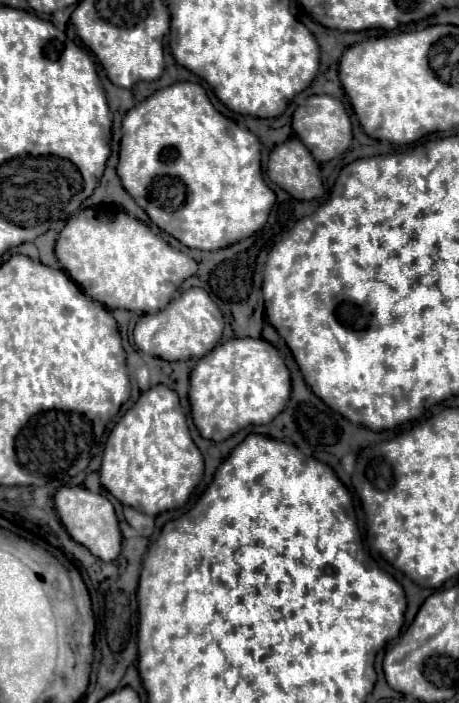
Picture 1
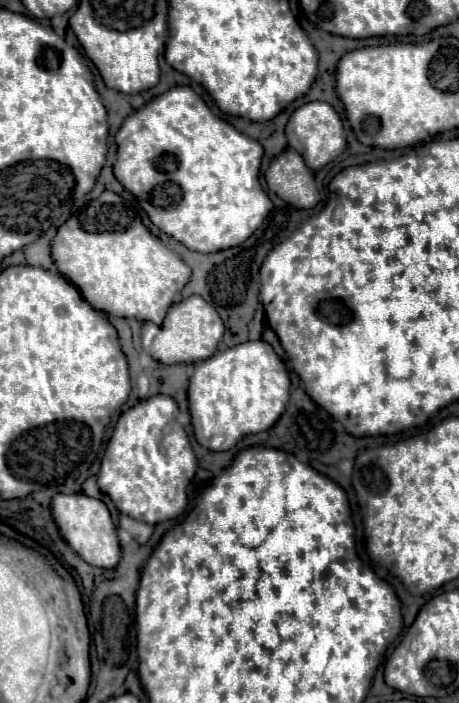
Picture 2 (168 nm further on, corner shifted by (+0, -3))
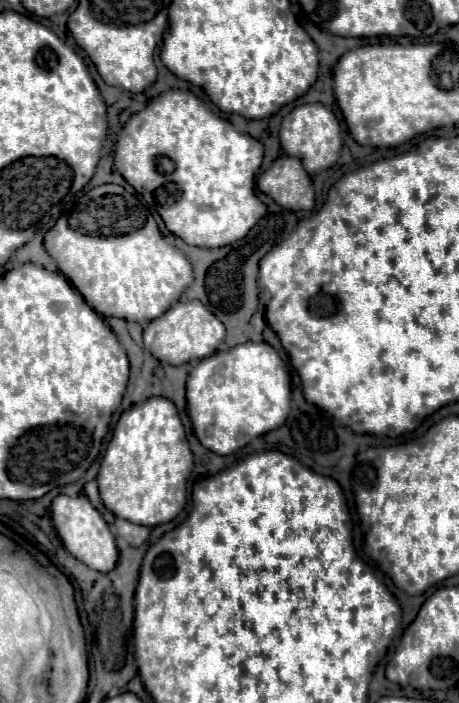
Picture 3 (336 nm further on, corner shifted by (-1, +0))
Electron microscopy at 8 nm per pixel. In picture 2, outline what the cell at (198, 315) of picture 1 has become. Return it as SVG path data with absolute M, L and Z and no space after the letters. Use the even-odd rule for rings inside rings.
M191 295L175 305L169 307L165 321L161 325L155 323L145 323L141 329L141 343L143 343L143 351L149 353L153 359L157 359L159 363L195 363L195 361L203 361L209 359L221 337L223 337L223 321L219 317L219 313L215 311L213 305L205 303L205 299L201 299L199 295Z

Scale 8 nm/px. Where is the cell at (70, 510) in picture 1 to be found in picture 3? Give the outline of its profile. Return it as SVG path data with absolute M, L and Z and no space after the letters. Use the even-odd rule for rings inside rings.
M64 494L56 496L52 500L52 522L54 522L58 536L62 538L64 548L74 558L78 558L82 564L86 564L92 570L104 572L104 574L110 572L116 566L118 548L116 548L114 536L110 532L108 524L104 522L104 518L100 516L100 512L88 502L88 498L84 494L76 496L76 498L70 498L70 496L64 496Z

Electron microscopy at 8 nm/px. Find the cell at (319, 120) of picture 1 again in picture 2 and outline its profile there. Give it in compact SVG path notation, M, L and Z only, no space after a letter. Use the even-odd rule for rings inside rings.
M313 101L313 103L305 103L303 107L295 109L295 113L291 115L287 127L285 127L285 135L289 141L289 147L295 149L297 153L303 155L307 167L311 169L321 169L327 163L331 163L333 159L337 159L343 149L345 149L345 129L341 123L341 117L337 115L337 111L325 103L325 101Z

